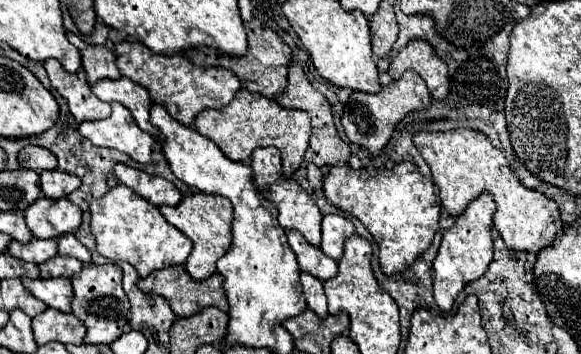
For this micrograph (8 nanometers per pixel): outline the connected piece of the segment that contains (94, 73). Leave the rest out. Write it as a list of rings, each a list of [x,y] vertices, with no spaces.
[[[67,33],[67,39],[79,49],[79,53],[83,57],[83,69],[85,69],[87,81],[91,85],[95,85],[101,79],[121,77],[121,73],[117,71],[117,65],[115,65],[115,55],[107,47],[87,45],[73,33]]]

